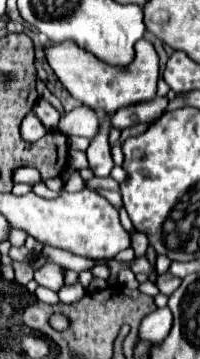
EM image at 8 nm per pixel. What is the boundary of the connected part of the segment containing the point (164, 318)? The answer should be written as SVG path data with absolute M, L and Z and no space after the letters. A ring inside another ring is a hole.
M157 308L155 312L147 314L139 326L139 338L152 343L159 343L171 330L171 310Z

